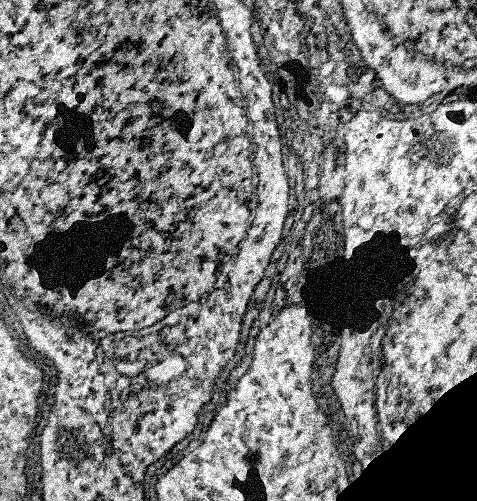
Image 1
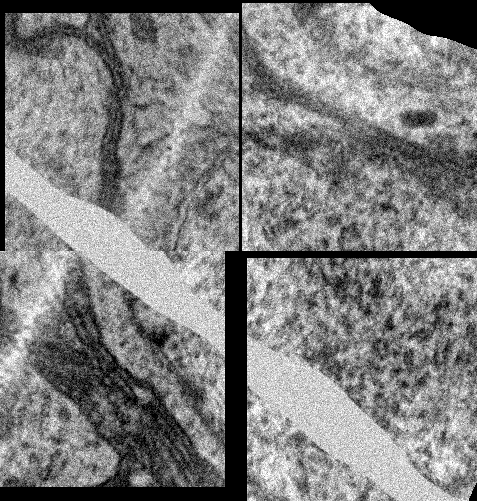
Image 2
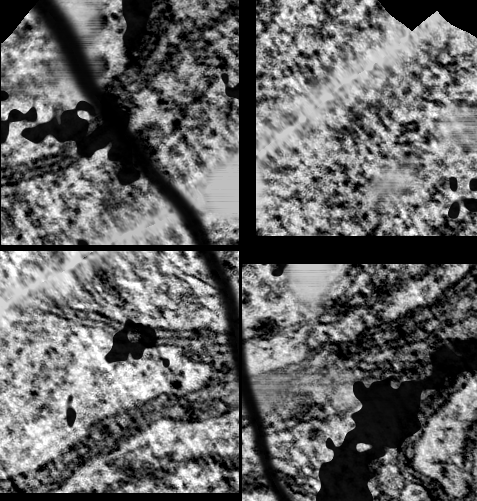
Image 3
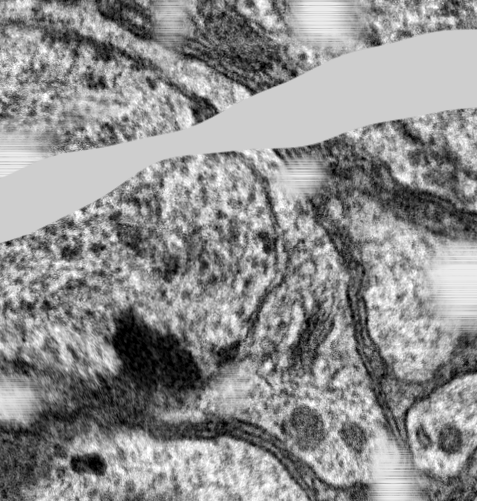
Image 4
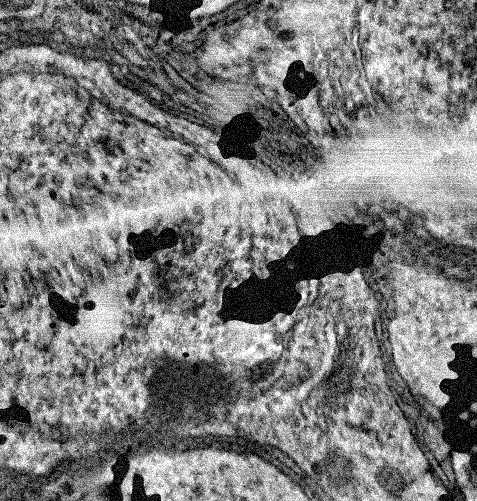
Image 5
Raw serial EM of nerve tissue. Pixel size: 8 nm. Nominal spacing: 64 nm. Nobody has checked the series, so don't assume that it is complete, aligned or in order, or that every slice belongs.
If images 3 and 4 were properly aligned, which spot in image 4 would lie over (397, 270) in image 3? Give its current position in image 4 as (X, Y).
(83, 55)

